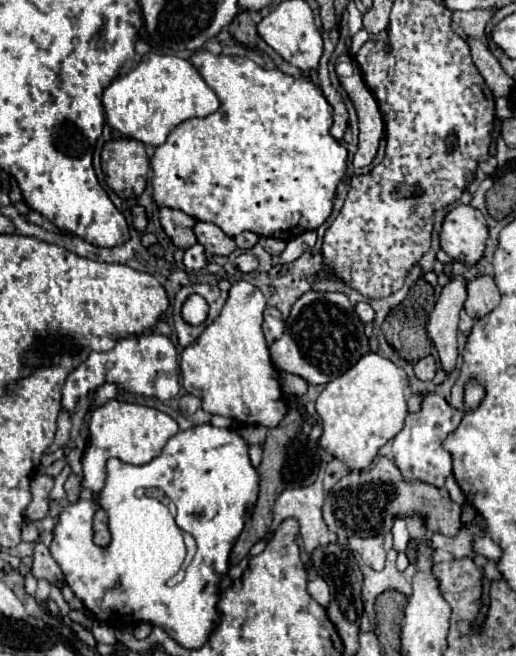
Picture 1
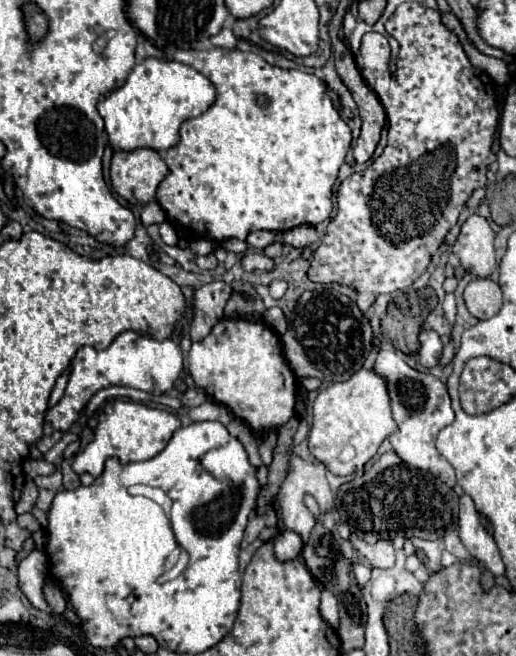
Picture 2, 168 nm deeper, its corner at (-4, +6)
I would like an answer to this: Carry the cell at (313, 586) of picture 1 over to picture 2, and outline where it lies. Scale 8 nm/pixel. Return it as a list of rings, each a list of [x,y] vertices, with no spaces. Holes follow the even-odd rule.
[[[326,588],[322,590],[320,612],[322,612],[322,618],[324,618],[332,628],[338,626],[338,600],[336,600],[336,596],[334,596],[330,590],[326,590]]]

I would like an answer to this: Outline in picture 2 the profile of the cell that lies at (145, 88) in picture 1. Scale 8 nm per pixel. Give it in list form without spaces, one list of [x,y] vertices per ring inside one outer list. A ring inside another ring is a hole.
[[[146,58],[134,66],[124,86],[112,90],[98,102],[98,112],[104,118],[108,142],[120,150],[136,150],[148,146],[152,150],[168,150],[178,142],[178,128],[186,118],[200,116],[216,100],[214,84],[198,70],[176,62]]]

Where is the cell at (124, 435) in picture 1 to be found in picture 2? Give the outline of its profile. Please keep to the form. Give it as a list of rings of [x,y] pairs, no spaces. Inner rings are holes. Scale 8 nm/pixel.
[[[108,400],[100,408],[94,440],[80,454],[74,456],[72,468],[74,468],[76,474],[88,472],[94,478],[98,478],[104,470],[104,462],[110,456],[118,456],[120,460],[123,460],[123,464],[150,460],[158,452],[164,450],[164,446],[168,444],[168,440],[170,440],[170,436],[174,434],[176,428],[180,428],[180,420],[174,414],[166,412],[166,410],[148,408],[140,402]]]

